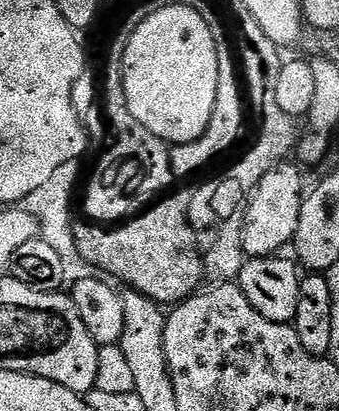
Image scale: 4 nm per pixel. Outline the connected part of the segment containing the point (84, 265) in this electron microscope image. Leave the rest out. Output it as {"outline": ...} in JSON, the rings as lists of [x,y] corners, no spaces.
{"outline":[[[72,159],[64,165],[59,165],[55,169],[54,175],[46,184],[39,185],[33,193],[29,194],[25,200],[25,209],[35,217],[38,223],[40,238],[47,241],[51,249],[59,254],[62,260],[63,279],[66,286],[72,287],[79,281],[102,281],[103,284],[116,286],[116,279],[109,273],[104,273],[103,269],[96,269],[81,253],[78,246],[75,245],[73,233],[73,217],[71,217],[71,197],[73,189],[79,177],[80,160]]]}

